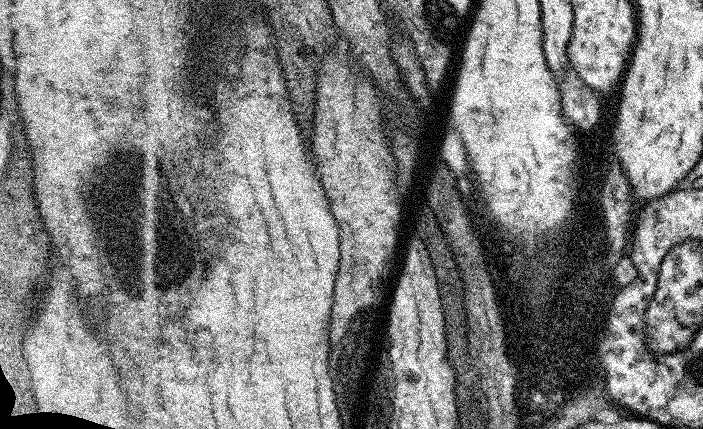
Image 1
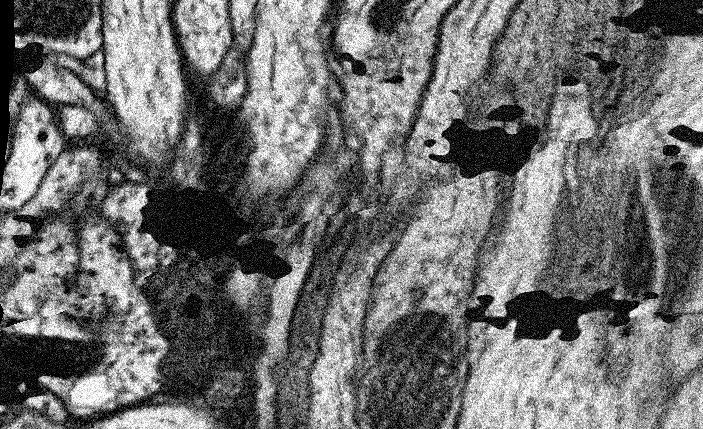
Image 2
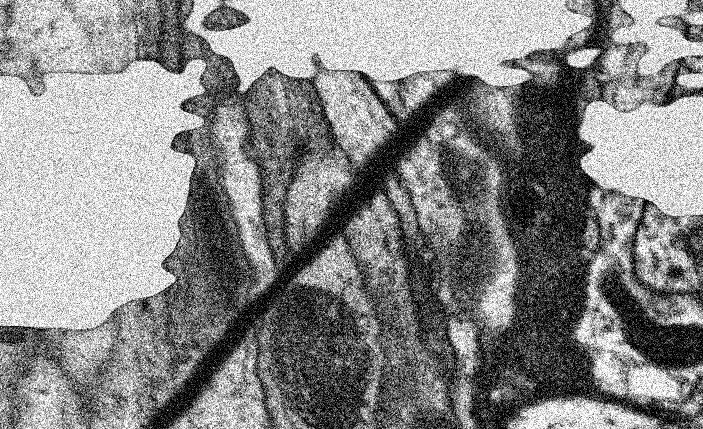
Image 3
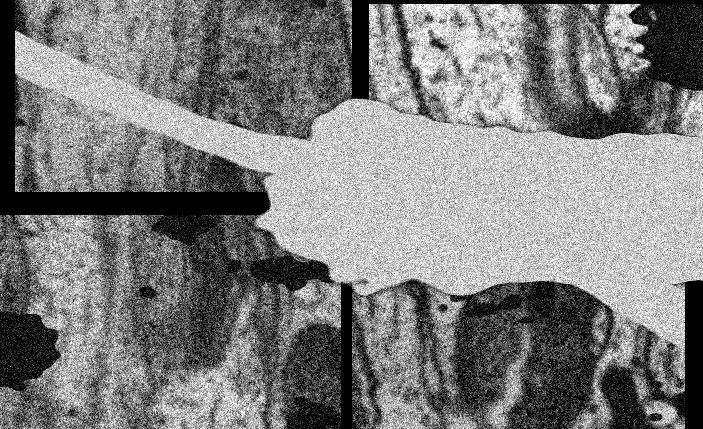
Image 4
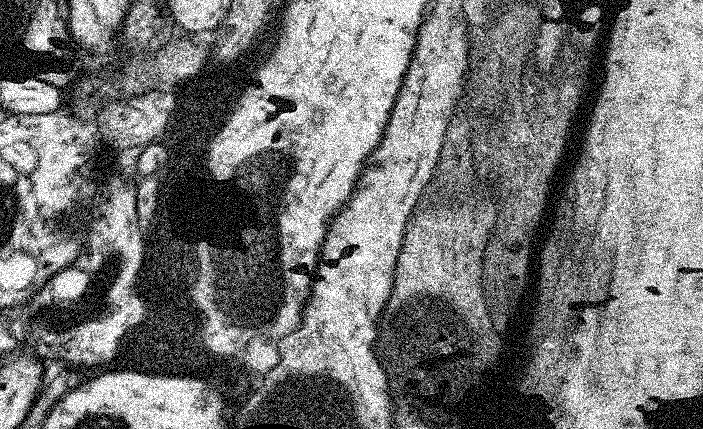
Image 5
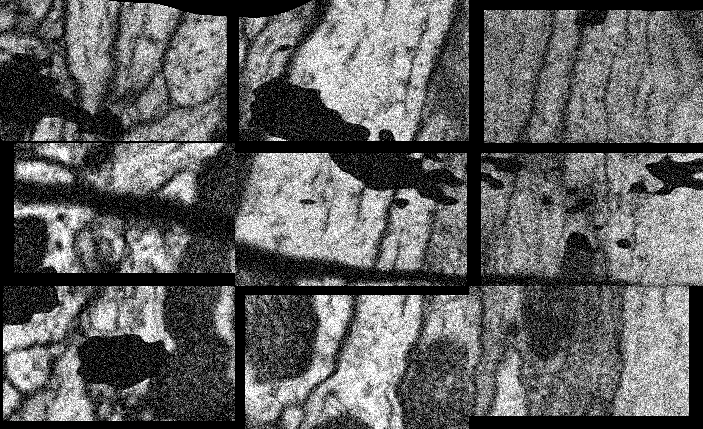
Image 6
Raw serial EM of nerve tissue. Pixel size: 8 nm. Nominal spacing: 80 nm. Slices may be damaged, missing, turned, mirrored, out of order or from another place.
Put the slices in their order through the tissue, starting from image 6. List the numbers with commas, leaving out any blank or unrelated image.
6, 5, 4, 3, 2, 1

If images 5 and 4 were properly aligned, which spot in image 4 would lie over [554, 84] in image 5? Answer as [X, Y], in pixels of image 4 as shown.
[282, 46]

